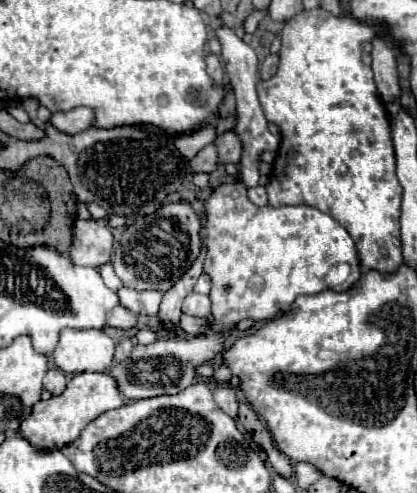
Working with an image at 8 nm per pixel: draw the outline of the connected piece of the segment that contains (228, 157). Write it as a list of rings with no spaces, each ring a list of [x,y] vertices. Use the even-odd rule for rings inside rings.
[[[223,133],[221,137],[215,139],[217,151],[219,151],[219,161],[221,163],[237,163],[243,153],[243,143],[237,133]]]

